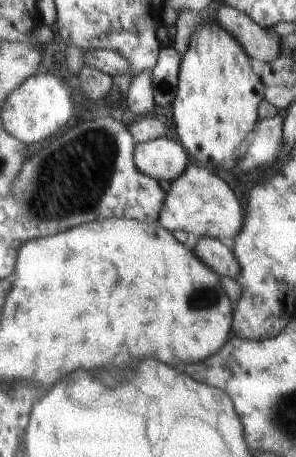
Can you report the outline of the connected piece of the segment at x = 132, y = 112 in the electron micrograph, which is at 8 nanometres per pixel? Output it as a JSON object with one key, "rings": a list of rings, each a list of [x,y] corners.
{"rings":[[[142,70],[131,79],[125,95],[129,106],[129,117],[154,115],[156,102],[151,88],[152,75],[153,70]]]}

